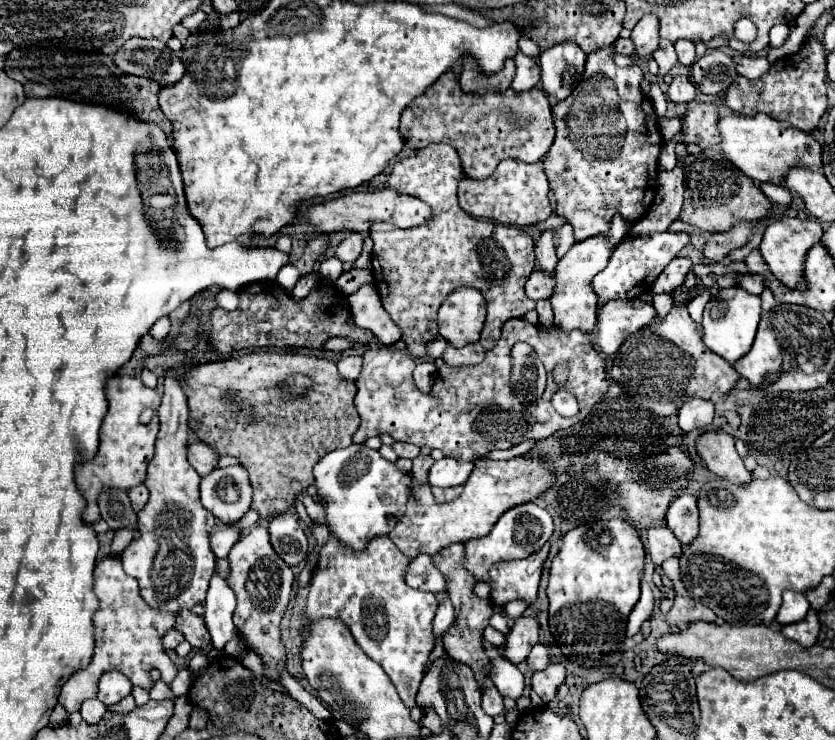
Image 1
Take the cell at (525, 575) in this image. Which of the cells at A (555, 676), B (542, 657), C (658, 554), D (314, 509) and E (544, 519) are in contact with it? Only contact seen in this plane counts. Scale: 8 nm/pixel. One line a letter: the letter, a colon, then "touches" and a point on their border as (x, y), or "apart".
A: apart
B: apart
C: apart
D: apart
E: touches (513, 559)

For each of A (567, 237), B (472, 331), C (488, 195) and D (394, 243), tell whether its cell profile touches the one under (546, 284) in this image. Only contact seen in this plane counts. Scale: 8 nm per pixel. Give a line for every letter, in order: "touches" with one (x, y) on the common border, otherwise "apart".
A: apart
B: apart
C: apart
D: touches (524, 287)

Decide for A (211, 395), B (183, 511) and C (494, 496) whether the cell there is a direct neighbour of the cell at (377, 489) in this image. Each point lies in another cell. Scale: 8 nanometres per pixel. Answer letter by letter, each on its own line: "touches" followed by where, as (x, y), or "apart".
A: touches (323, 457)
B: apart
C: touches (406, 508)

